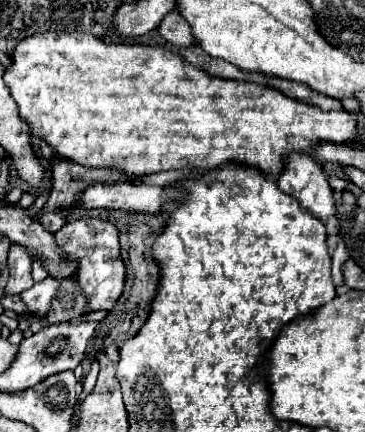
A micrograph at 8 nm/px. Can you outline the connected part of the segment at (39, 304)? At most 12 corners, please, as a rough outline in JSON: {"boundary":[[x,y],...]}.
{"boundary":[[48,276],[20,298],[36,316],[44,316],[58,290],[58,280]]}

